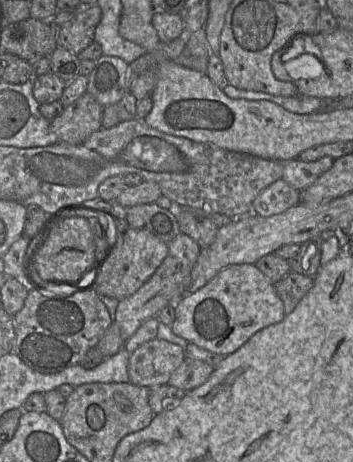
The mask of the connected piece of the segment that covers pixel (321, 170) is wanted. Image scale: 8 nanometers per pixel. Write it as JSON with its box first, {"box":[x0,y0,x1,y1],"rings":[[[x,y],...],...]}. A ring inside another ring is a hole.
{"box":[281,156,334,191],"rings":[[[325,156],[311,162],[299,159],[286,161],[281,179],[292,187],[302,191],[327,172],[332,167],[334,160],[329,156]]]}

